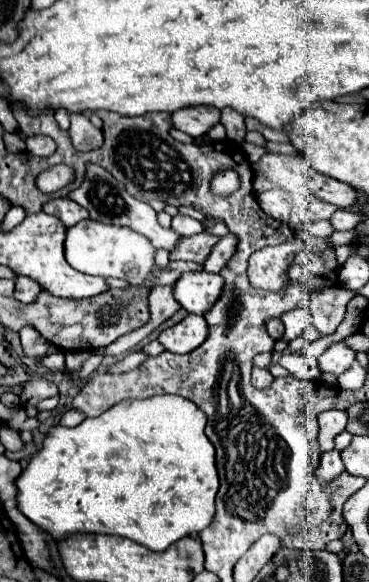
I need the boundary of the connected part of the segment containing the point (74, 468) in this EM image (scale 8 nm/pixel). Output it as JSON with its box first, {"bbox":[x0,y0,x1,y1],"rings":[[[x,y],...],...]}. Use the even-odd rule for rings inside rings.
{"bbox":[17,395,219,553],"rings":[[[155,395],[155,397],[149,397],[149,399],[125,399],[125,401],[119,401],[117,405],[109,407],[99,417],[85,419],[77,427],[55,425],[47,433],[41,451],[37,455],[33,455],[27,469],[17,479],[17,489],[19,489],[17,503],[19,503],[19,509],[27,519],[31,519],[41,529],[49,531],[55,539],[67,537],[67,535],[71,535],[75,531],[79,531],[79,533],[109,533],[109,535],[119,535],[119,537],[133,539],[139,545],[161,553],[171,543],[175,543],[177,539],[181,539],[185,535],[191,535],[191,533],[203,531],[205,527],[209,527],[209,523],[215,517],[215,493],[217,493],[217,487],[219,487],[219,477],[217,477],[217,469],[215,469],[215,449],[213,449],[211,441],[203,433],[205,423],[207,423],[207,415],[201,413],[201,409],[193,401],[183,399],[181,395]]]}

